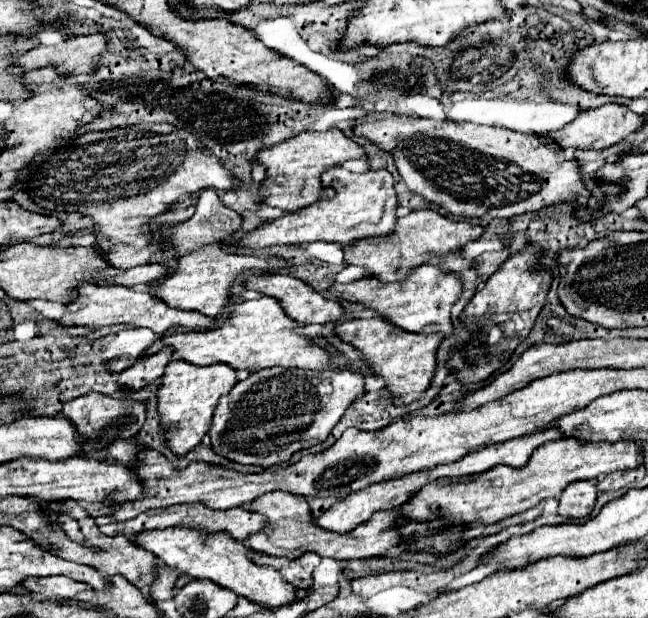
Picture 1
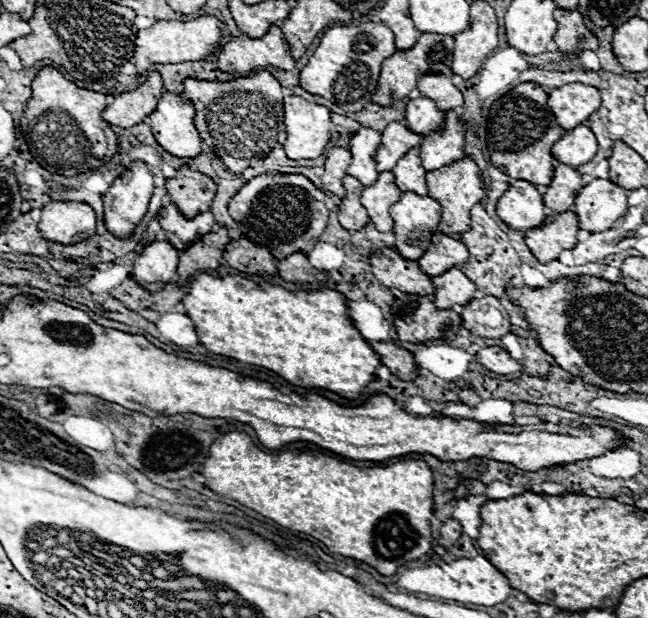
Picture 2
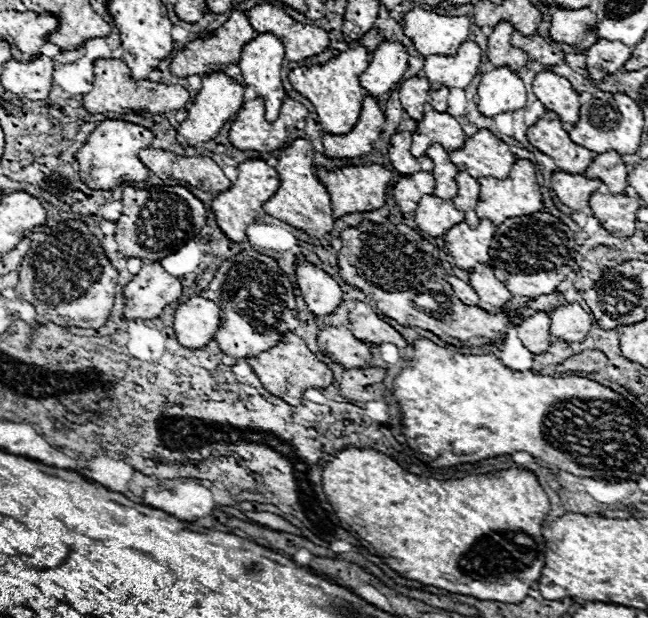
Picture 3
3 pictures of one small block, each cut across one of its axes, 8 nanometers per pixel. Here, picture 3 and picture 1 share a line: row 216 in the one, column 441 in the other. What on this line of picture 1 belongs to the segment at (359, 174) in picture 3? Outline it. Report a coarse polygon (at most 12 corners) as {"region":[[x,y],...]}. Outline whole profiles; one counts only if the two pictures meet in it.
{"region":[[380,318],[338,322],[406,406],[426,392],[442,336],[400,332]]}

